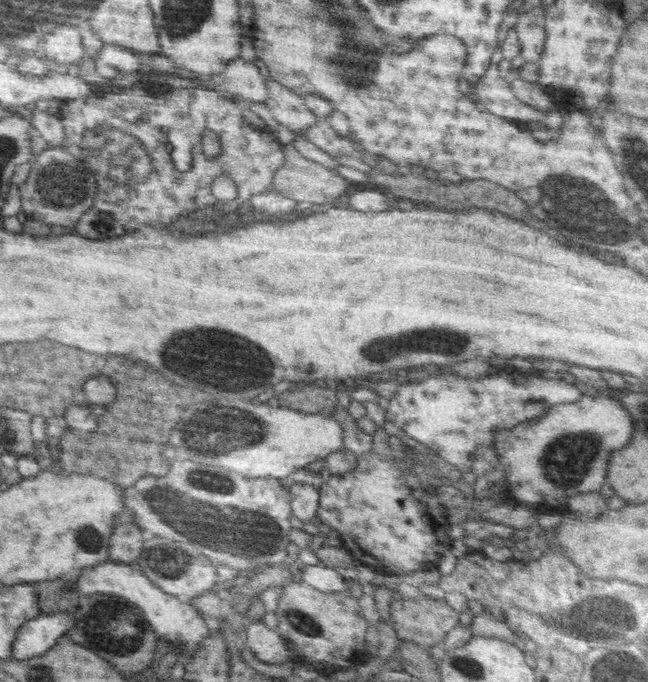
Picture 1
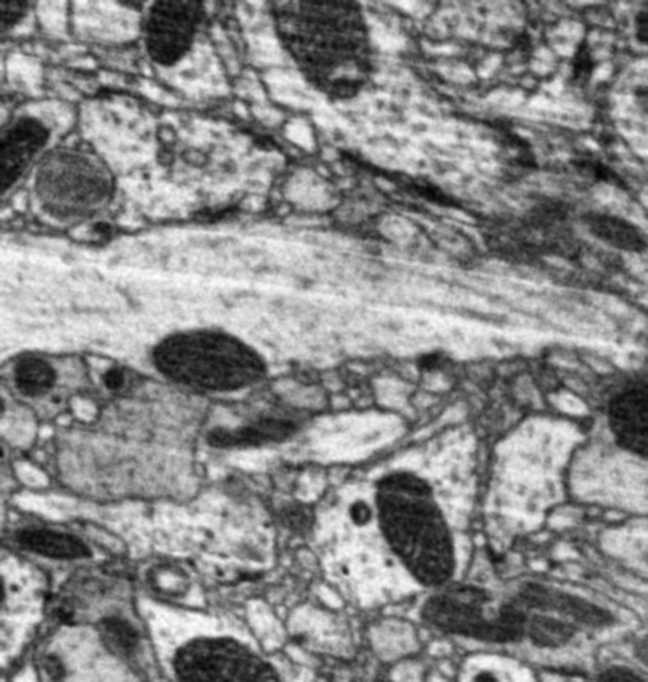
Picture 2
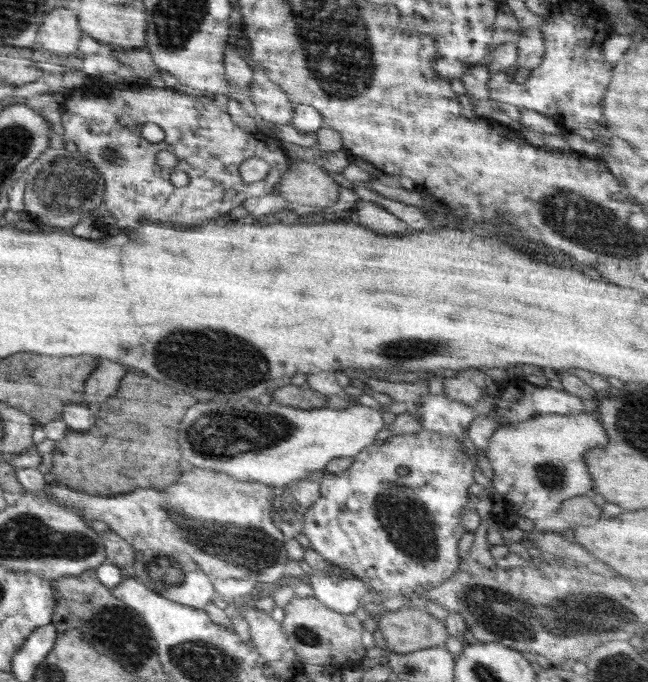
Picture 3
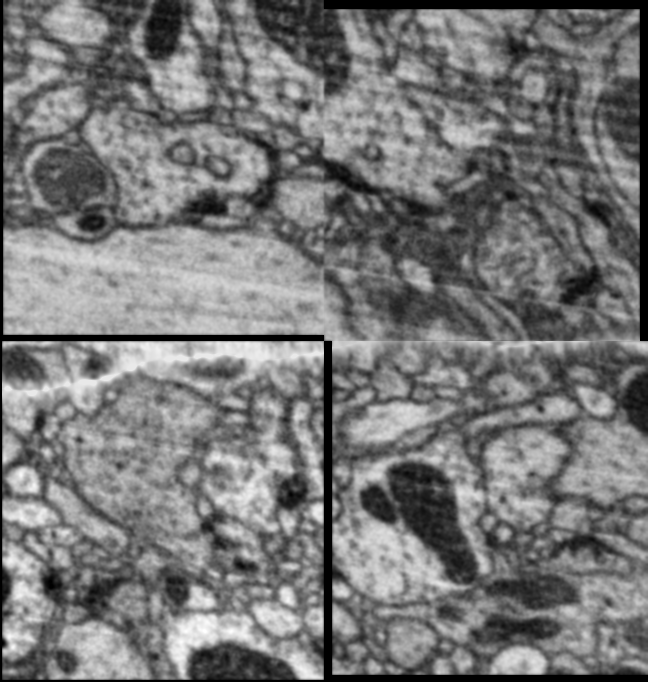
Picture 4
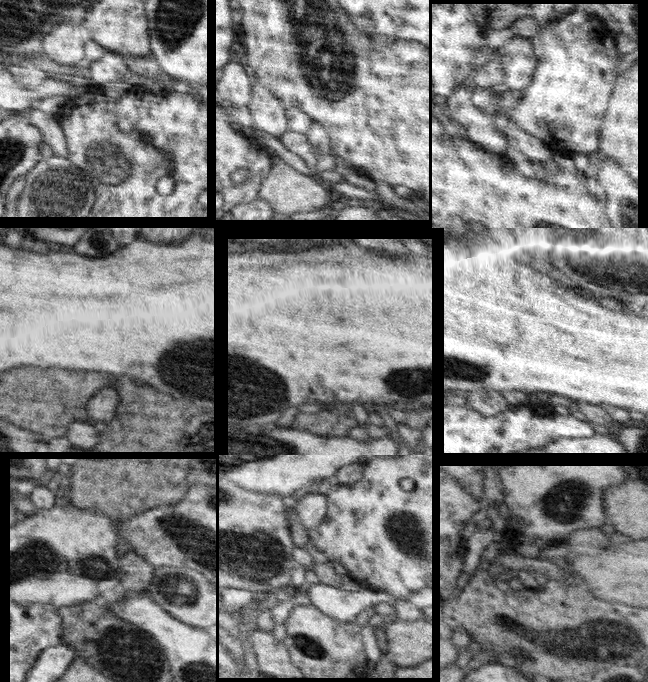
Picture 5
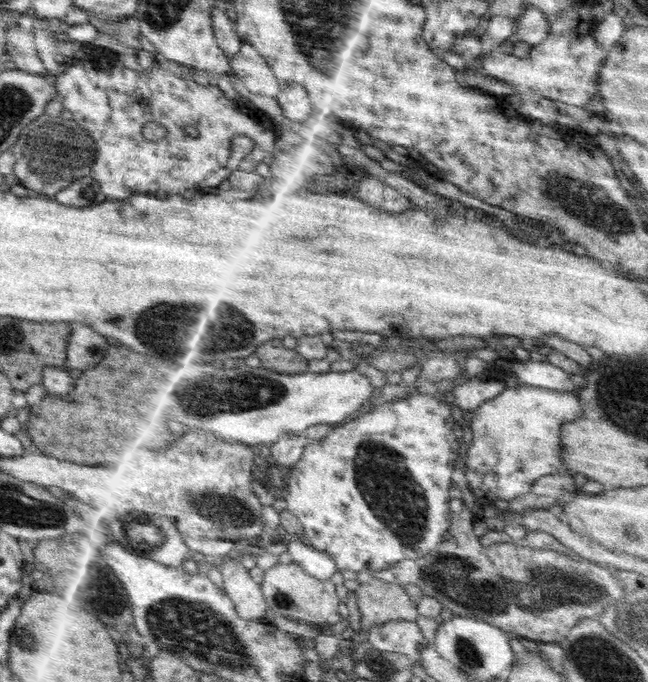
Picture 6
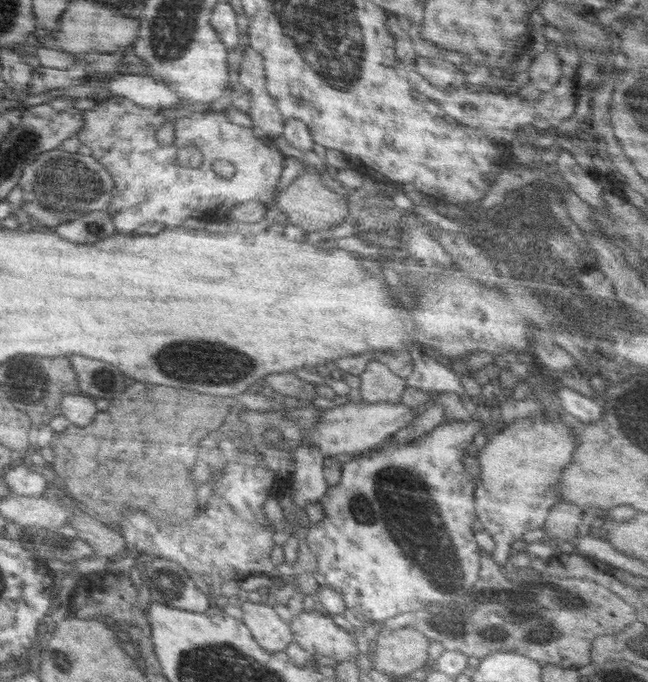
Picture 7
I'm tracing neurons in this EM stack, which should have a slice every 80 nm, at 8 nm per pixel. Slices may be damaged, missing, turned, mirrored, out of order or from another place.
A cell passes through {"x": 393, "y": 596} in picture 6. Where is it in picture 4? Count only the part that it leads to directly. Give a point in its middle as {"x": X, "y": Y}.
{"x": 410, "y": 643}

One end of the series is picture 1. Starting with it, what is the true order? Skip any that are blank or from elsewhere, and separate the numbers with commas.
1, 5, 3, 6, 2, 7, 4

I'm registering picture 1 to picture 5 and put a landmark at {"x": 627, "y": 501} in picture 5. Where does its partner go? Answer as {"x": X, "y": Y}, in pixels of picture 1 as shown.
{"x": 625, "y": 462}

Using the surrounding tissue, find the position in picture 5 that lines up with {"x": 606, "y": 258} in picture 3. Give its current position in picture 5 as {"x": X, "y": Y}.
{"x": 623, "y": 295}

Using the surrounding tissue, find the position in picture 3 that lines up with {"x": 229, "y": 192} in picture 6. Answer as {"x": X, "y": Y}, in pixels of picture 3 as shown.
{"x": 241, "y": 219}

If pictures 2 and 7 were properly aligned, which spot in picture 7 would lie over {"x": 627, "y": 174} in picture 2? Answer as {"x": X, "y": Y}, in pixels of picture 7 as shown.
{"x": 624, "y": 176}

